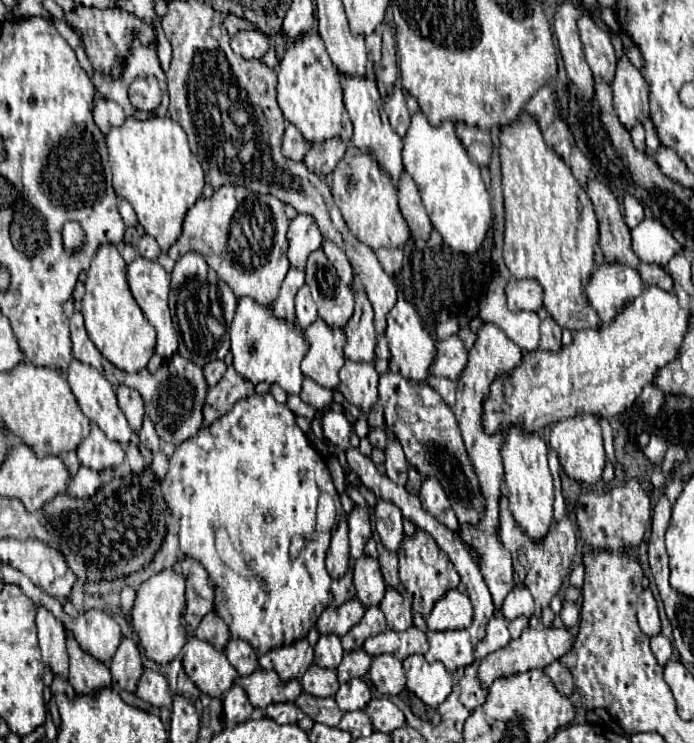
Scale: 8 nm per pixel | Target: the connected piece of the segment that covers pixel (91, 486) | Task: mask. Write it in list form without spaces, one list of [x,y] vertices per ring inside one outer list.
[[[80,466],[80,470],[74,474],[68,492],[72,492],[72,496],[76,498],[84,498],[84,496],[94,496],[98,492],[102,484],[102,478],[96,470],[90,470],[86,466]]]

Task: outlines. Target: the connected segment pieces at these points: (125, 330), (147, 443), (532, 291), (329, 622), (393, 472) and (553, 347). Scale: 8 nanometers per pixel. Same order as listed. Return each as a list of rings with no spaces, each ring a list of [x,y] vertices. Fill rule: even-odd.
[[[114,244],[98,248],[88,272],[86,272],[86,294],[82,298],[82,316],[86,330],[96,348],[120,370],[138,372],[146,368],[156,348],[156,330],[144,318],[140,306],[130,294],[126,282],[126,262]]]
[[[148,416],[144,418],[144,426],[142,426],[138,438],[140,438],[140,444],[142,444],[144,448],[148,448],[148,450],[152,450],[152,452],[158,450],[158,436],[156,436],[156,430],[152,428],[152,422],[148,420]]]
[[[510,278],[506,284],[506,302],[512,312],[522,312],[522,310],[540,310],[542,308],[542,286],[528,278],[528,280],[518,280]]]
[[[354,598],[350,602],[344,602],[338,608],[326,608],[318,618],[316,628],[320,634],[344,636],[352,626],[356,626],[362,620],[364,612],[366,608],[360,604],[358,598]]]
[[[394,440],[388,448],[386,448],[386,476],[396,482],[398,486],[406,484],[408,478],[408,462],[404,458],[404,450],[400,446],[398,440]]]
[[[552,316],[540,324],[540,348],[548,348],[550,352],[558,352],[562,348],[562,328]]]

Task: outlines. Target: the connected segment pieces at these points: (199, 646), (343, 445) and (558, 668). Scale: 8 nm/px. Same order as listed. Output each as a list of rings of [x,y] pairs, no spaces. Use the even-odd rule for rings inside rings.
[[[196,636],[188,638],[182,654],[182,666],[188,678],[198,686],[200,692],[212,698],[220,698],[238,676],[224,652],[216,650],[204,640],[198,640]]]
[[[328,410],[324,414],[324,418],[322,418],[322,432],[340,450],[350,448],[350,432],[352,432],[352,428],[350,428],[350,422],[346,420],[346,416],[342,412]]]
[[[552,662],[544,668],[544,674],[554,682],[554,686],[558,688],[558,692],[562,692],[564,696],[570,696],[574,690],[574,682],[570,672],[560,664],[560,662]]]

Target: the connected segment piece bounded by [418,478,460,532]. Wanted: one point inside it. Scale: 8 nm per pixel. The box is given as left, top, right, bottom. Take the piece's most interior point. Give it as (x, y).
(434, 500)

